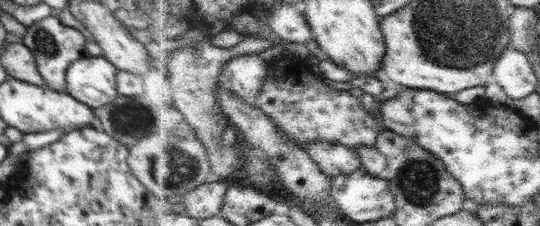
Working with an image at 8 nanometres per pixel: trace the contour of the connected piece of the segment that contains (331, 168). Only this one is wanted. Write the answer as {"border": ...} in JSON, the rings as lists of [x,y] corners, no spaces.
{"border":[[[316,141],[308,145],[308,152],[322,167],[322,170],[335,178],[348,175],[363,167],[362,154],[344,143]]]}

